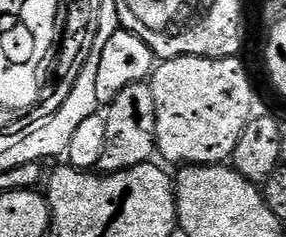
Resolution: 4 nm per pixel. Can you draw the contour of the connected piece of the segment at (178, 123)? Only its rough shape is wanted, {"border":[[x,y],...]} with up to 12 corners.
{"border":[[242,58],[164,59],[155,146],[226,164],[253,117]]}

